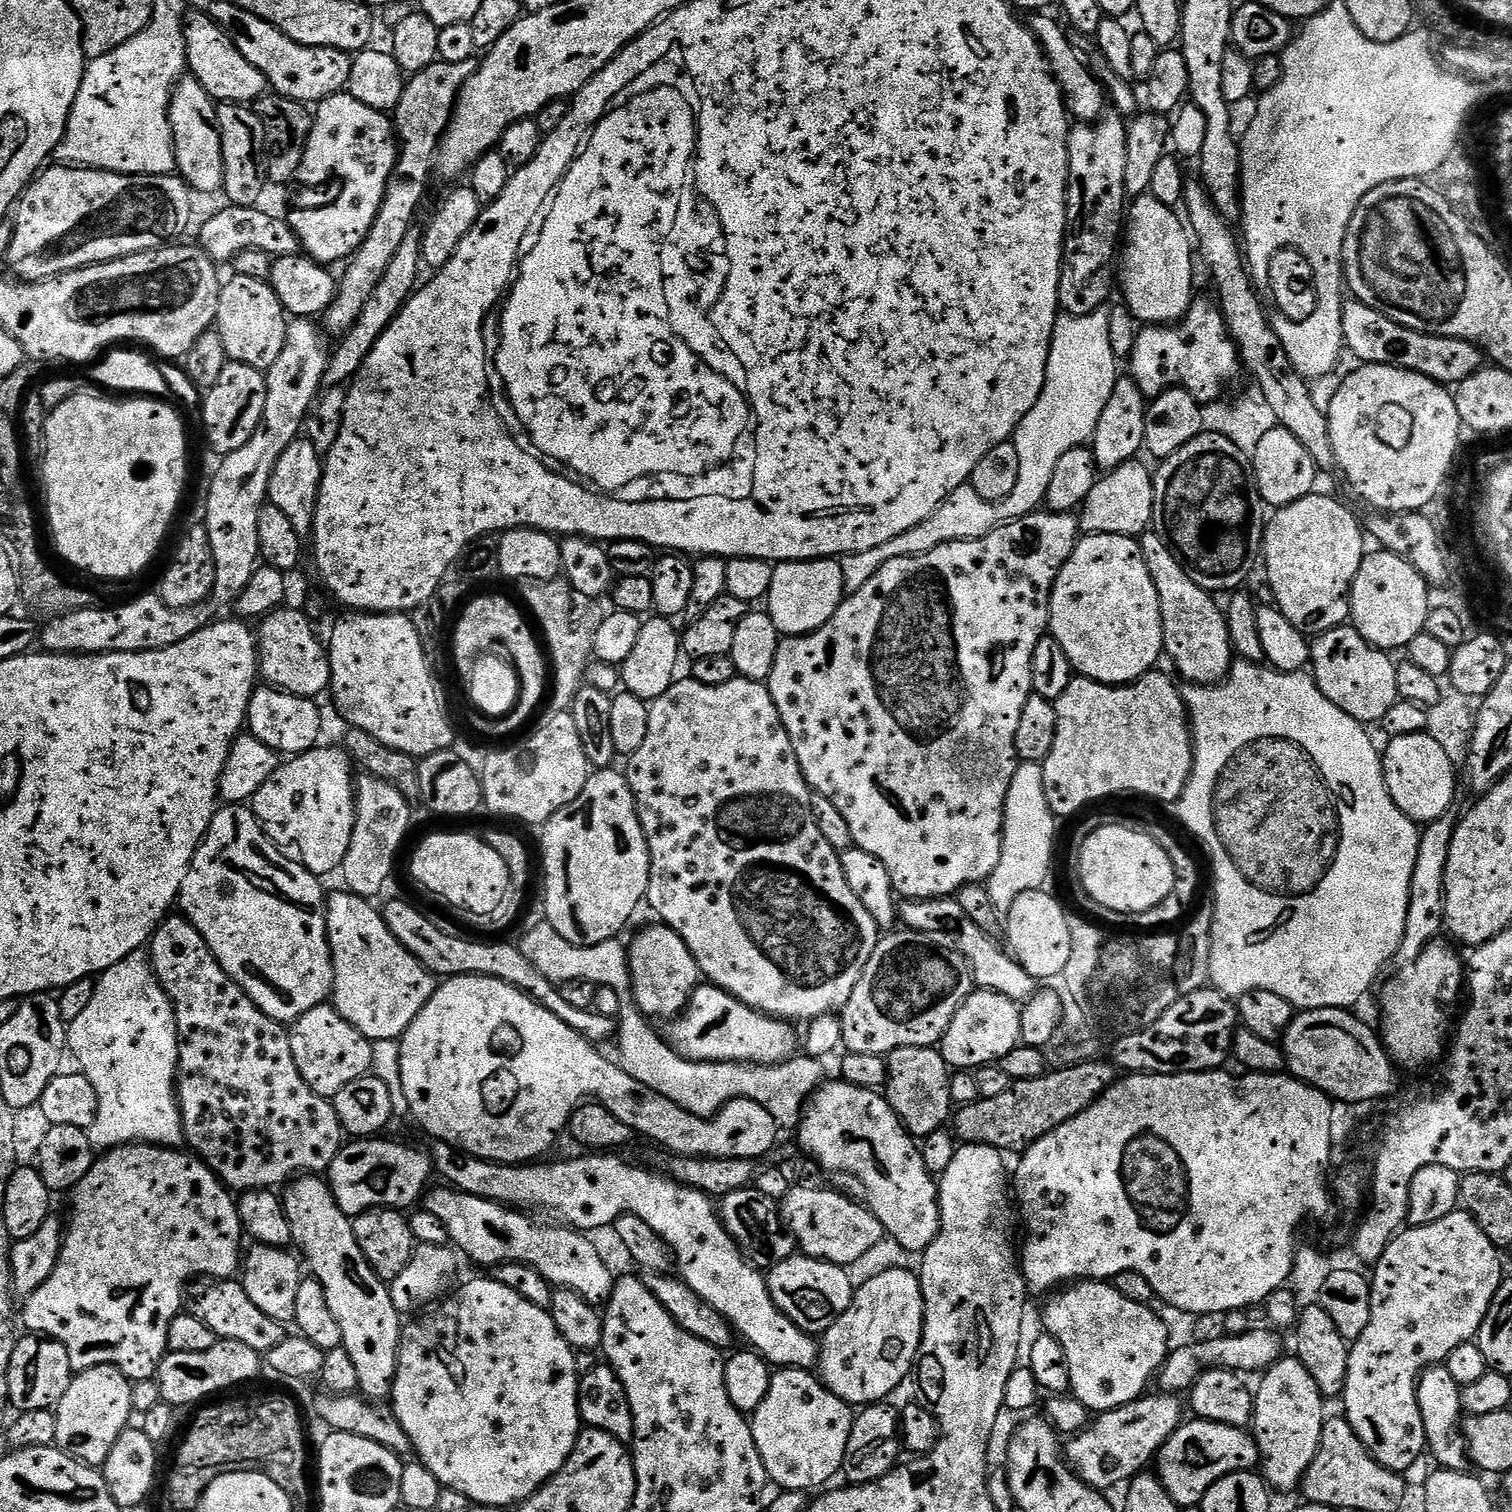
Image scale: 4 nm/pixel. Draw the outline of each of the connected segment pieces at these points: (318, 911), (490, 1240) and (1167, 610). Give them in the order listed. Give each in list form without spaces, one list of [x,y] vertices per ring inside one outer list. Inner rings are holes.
[[[238,804],[217,807],[204,840],[192,859],[178,901],[179,911],[206,938],[214,958],[238,986],[272,1020],[288,1026],[306,1010],[325,1003],[334,986],[334,966],[326,926],[326,891],[316,876],[291,855],[283,856],[281,845],[264,833],[251,807]]]
[[[440,1186],[444,1188],[433,1187],[431,1191],[423,1197],[423,1211],[435,1214],[446,1226],[448,1239],[459,1251],[464,1251],[470,1259],[476,1264],[488,1264],[495,1266],[497,1264],[528,1264],[531,1268],[536,1268],[549,1284],[556,1288],[569,1288],[574,1290],[583,1300],[596,1306],[601,1302],[607,1301],[612,1293],[614,1276],[606,1268],[601,1258],[598,1258],[597,1251],[590,1242],[587,1241],[585,1233],[571,1227],[559,1226],[560,1228],[539,1228],[536,1224],[531,1224],[527,1220],[523,1211],[517,1210],[512,1206],[495,1204],[486,1198],[474,1198],[474,1194],[458,1192],[451,1186]]]
[[[1155,531],[1145,532],[1139,537],[1139,541],[1146,570],[1150,570],[1150,578],[1154,578],[1154,590],[1158,590],[1166,656],[1172,659],[1173,666],[1180,671],[1181,681],[1188,680],[1184,682],[1189,685],[1219,684],[1234,663],[1224,608],[1216,605],[1217,597],[1213,593],[1191,580],[1190,574],[1186,574],[1178,558],[1170,554],[1170,546],[1166,546],[1166,542],[1162,542],[1162,538]]]

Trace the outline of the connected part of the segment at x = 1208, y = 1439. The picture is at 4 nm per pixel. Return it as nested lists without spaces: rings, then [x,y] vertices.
[[[1199,1418],[1190,1420],[1181,1423],[1154,1461],[1155,1475],[1181,1510],[1195,1509],[1214,1482],[1235,1472],[1251,1472],[1260,1464],[1260,1451],[1251,1431]]]

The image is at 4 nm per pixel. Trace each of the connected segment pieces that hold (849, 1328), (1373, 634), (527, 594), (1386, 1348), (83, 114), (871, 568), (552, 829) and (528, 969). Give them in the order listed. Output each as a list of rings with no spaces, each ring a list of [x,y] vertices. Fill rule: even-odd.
[[[888,1268],[872,1276],[852,1293],[847,1310],[822,1334],[818,1344],[818,1375],[838,1398],[850,1406],[867,1406],[889,1399],[888,1395],[907,1378],[913,1375],[918,1364],[922,1330],[924,1329],[924,1295],[919,1275],[904,1268]]]
[[[1376,550],[1376,553],[1365,555],[1362,566],[1358,570],[1358,574],[1352,583],[1352,591],[1350,593],[1350,624],[1351,627],[1357,628],[1362,634],[1362,638],[1366,638],[1368,644],[1372,644],[1375,648],[1381,650],[1393,650],[1392,648],[1407,649],[1408,643],[1424,631],[1424,623],[1429,614],[1427,596],[1430,585],[1424,579],[1422,574],[1418,574],[1418,570],[1414,570],[1414,566],[1410,566],[1410,562],[1406,562],[1402,558],[1398,558],[1393,552]]]
[[[563,578],[555,580],[521,580],[518,588],[528,603],[527,611],[536,615],[535,623],[540,623],[543,643],[550,657],[550,676],[556,681],[550,684],[550,700],[552,696],[552,712],[567,712],[572,707],[577,692],[584,684],[584,671],[593,659],[592,647],[598,634],[598,626],[602,626],[606,608],[600,600],[590,598],[586,594],[578,594],[574,586],[570,586]]]
[[[1457,1210],[1446,1214],[1446,1218],[1438,1218],[1438,1222],[1408,1226],[1397,1232],[1389,1245],[1386,1246],[1380,1260],[1371,1269],[1372,1313],[1370,1314],[1370,1326],[1366,1326],[1362,1338],[1355,1340],[1348,1353],[1346,1386],[1342,1393],[1342,1401],[1344,1400],[1342,1416],[1343,1419],[1348,1421],[1349,1426],[1354,1430],[1354,1434],[1358,1434],[1362,1446],[1366,1446],[1369,1454],[1382,1466],[1386,1466],[1386,1470],[1403,1474],[1418,1460],[1420,1455],[1426,1452],[1426,1429],[1423,1426],[1422,1413],[1416,1397],[1417,1380],[1428,1367],[1443,1365],[1448,1356],[1454,1354],[1454,1350],[1458,1350],[1458,1346],[1477,1339],[1482,1322],[1492,1305],[1494,1294],[1499,1290],[1506,1276],[1503,1266],[1500,1265],[1500,1256],[1502,1256],[1501,1249],[1496,1248],[1494,1242],[1490,1242],[1490,1238],[1486,1238],[1486,1234],[1482,1234],[1482,1226],[1478,1226],[1478,1222],[1474,1222],[1472,1215],[1467,1210]]]
[[[157,3],[152,10],[152,21],[137,36],[130,38],[130,42],[126,42],[122,46],[110,50],[110,54],[99,56],[85,67],[82,86],[74,98],[74,106],[70,110],[70,118],[68,119],[68,128],[64,131],[62,142],[56,147],[54,153],[55,159],[60,159],[57,161],[63,162],[68,166],[98,168],[102,172],[121,172],[127,176],[166,176],[175,173],[176,155],[174,154],[174,146],[172,145],[172,127],[170,126],[170,118],[168,117],[168,107],[170,106],[172,91],[175,90],[176,83],[180,80],[181,76],[185,75],[187,67],[186,38],[184,37],[184,21],[181,13],[176,13],[176,8],[172,4]]]
[[[1107,307],[1081,316],[1057,315],[1042,394],[1038,402],[1034,402],[1030,414],[1026,414],[1016,428],[1014,443],[1020,469],[1018,486],[1014,486],[1010,498],[992,504],[978,498],[971,483],[958,486],[958,490],[954,490],[954,494],[950,494],[946,502],[926,518],[926,522],[918,522],[918,526],[906,530],[906,534],[898,534],[898,538],[882,546],[874,546],[874,550],[843,557],[840,564],[845,578],[845,593],[862,590],[877,570],[894,558],[921,556],[938,546],[959,540],[977,540],[1009,520],[1037,511],[1044,504],[1046,490],[1050,490],[1050,478],[1054,474],[1054,466],[1058,466],[1058,458],[1062,458],[1066,450],[1085,447],[1091,441],[1098,418],[1102,418],[1102,410],[1106,410],[1110,394],[1114,394],[1118,359],[1110,346],[1109,331],[1110,312]]]
[[[615,767],[593,771],[588,777],[586,786],[582,786],[582,794],[578,794],[578,798],[574,798],[574,802],[570,802],[570,806],[562,806],[562,810],[558,810],[558,814],[554,814],[542,826],[541,832],[544,833],[540,836],[540,856],[544,859],[544,889],[542,889],[542,895],[546,922],[550,926],[554,926],[554,930],[558,930],[558,934],[562,934],[562,938],[566,938],[566,942],[574,942],[578,946],[594,946],[607,940],[617,939],[621,935],[620,931],[627,926],[628,919],[635,914],[636,907],[645,903],[648,894],[650,854],[648,853],[646,834],[642,834],[642,822],[638,822],[634,794],[628,785],[627,775],[623,771],[616,771]]]
[[[392,900],[388,905],[383,905],[382,915],[386,926],[390,926],[390,934],[398,938],[398,942],[406,950],[418,958],[422,966],[426,966],[428,971],[437,978],[451,978],[454,976],[489,976],[498,978],[510,986],[514,986],[522,994],[526,994],[538,1006],[550,1010],[554,1018],[562,1018],[570,1030],[582,1034],[592,1044],[604,1046],[608,1039],[615,1037],[618,1032],[616,1020],[606,1018],[606,1014],[593,1012],[591,1008],[577,1010],[562,998],[559,987],[541,973],[522,954],[522,950],[515,944],[483,944],[480,940],[463,940],[460,936],[451,936],[448,932],[443,932],[434,921],[428,916],[423,916],[412,904],[407,904],[404,900]]]

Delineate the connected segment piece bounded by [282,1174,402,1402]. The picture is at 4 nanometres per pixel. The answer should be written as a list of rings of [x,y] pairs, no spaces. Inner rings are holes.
[[[316,1174],[301,1175],[283,1189],[282,1199],[295,1247],[300,1247],[299,1255],[306,1264],[308,1259],[308,1264],[312,1267],[311,1275],[324,1287],[326,1306],[330,1306],[330,1314],[334,1314],[338,1330],[342,1330],[342,1347],[346,1354],[350,1354],[350,1362],[354,1362],[354,1370],[358,1374],[359,1395],[373,1402],[387,1401],[391,1397],[392,1380],[396,1376],[402,1331],[402,1313],[391,1300],[389,1285],[380,1280],[378,1274],[374,1274],[370,1262],[366,1262],[354,1238],[352,1220],[339,1208],[327,1179]]]

